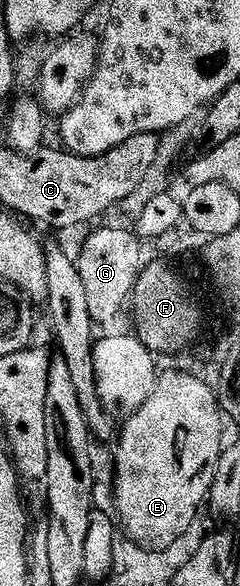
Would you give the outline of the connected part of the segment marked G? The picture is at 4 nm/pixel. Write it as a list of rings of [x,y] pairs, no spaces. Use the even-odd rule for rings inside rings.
[[[97,229],[81,245],[81,254],[76,254],[75,264],[79,271],[79,279],[83,279],[83,288],[87,294],[87,307],[91,311],[94,322],[101,323],[104,317],[113,317],[121,308],[130,304],[137,276],[143,268],[141,261],[143,241],[137,234],[128,229]]]

